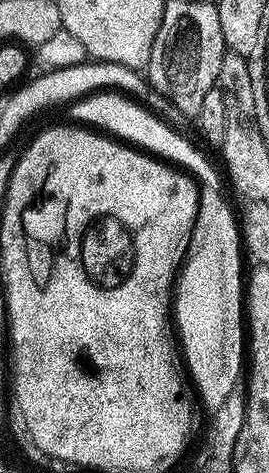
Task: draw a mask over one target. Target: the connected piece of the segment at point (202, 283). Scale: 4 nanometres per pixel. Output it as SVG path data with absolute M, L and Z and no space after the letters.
M120 93L84 96L76 100L68 111L73 118L70 120L100 129L142 152L152 153L184 169L199 184L197 224L193 227L189 253L175 280L175 331L196 398L200 406L202 403L206 407L206 412L213 412L222 404L227 393L238 386L237 378L240 375L242 378L243 356L247 351L247 331L243 326L243 244L239 219L230 200L228 203L221 192L217 171L160 115L153 115Z

